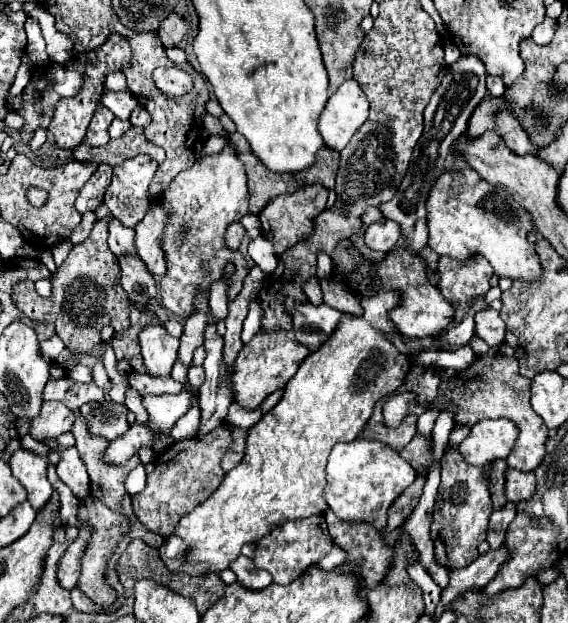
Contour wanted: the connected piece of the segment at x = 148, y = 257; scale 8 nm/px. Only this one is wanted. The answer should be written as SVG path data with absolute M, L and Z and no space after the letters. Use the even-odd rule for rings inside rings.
M155 197L143 221L139 221L135 227L137 255L143 259L143 263L147 265L149 273L153 273L157 283L167 273L167 257L163 251L163 233L167 223L169 223L169 211L165 209L161 197Z

